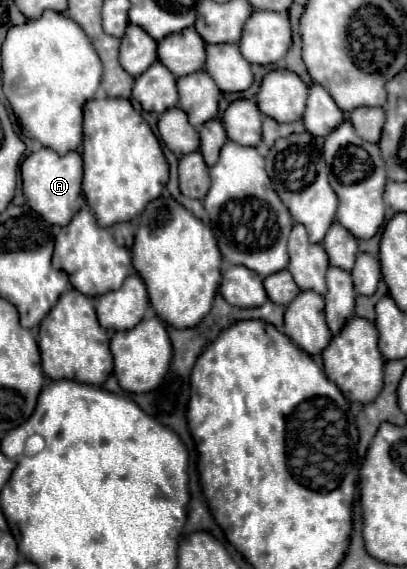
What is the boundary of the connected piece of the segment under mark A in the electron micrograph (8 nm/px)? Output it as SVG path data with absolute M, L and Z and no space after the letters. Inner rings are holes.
M42 147L40 151L28 155L20 167L22 175L22 191L30 209L36 209L50 225L68 225L72 217L80 211L82 197L82 157L78 151L58 155L56 151Z

